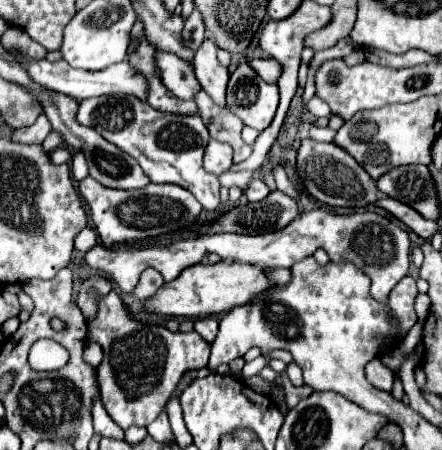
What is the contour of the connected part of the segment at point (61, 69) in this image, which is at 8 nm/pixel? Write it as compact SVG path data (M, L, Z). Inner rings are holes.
M40 60L36 64L24 64L24 68L28 70L30 78L50 90L56 90L56 92L64 92L64 94L70 94L78 100L86 100L90 96L104 96L104 94L134 94L142 100L146 100L146 90L148 90L148 84L146 84L146 78L138 74L138 70L134 70L128 60L120 62L120 64L114 64L112 68L104 68L102 72L86 72L86 70L78 70L78 68L70 68L70 64L66 64L64 60L60 62L48 62L48 60Z

